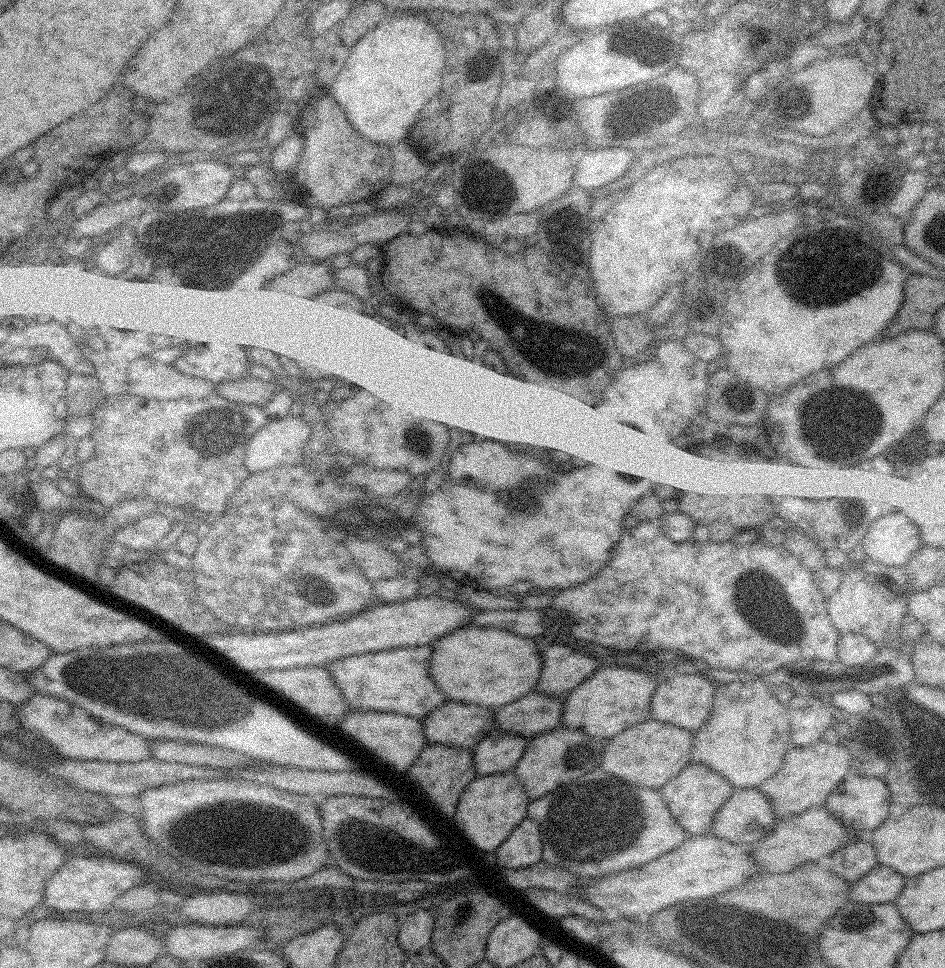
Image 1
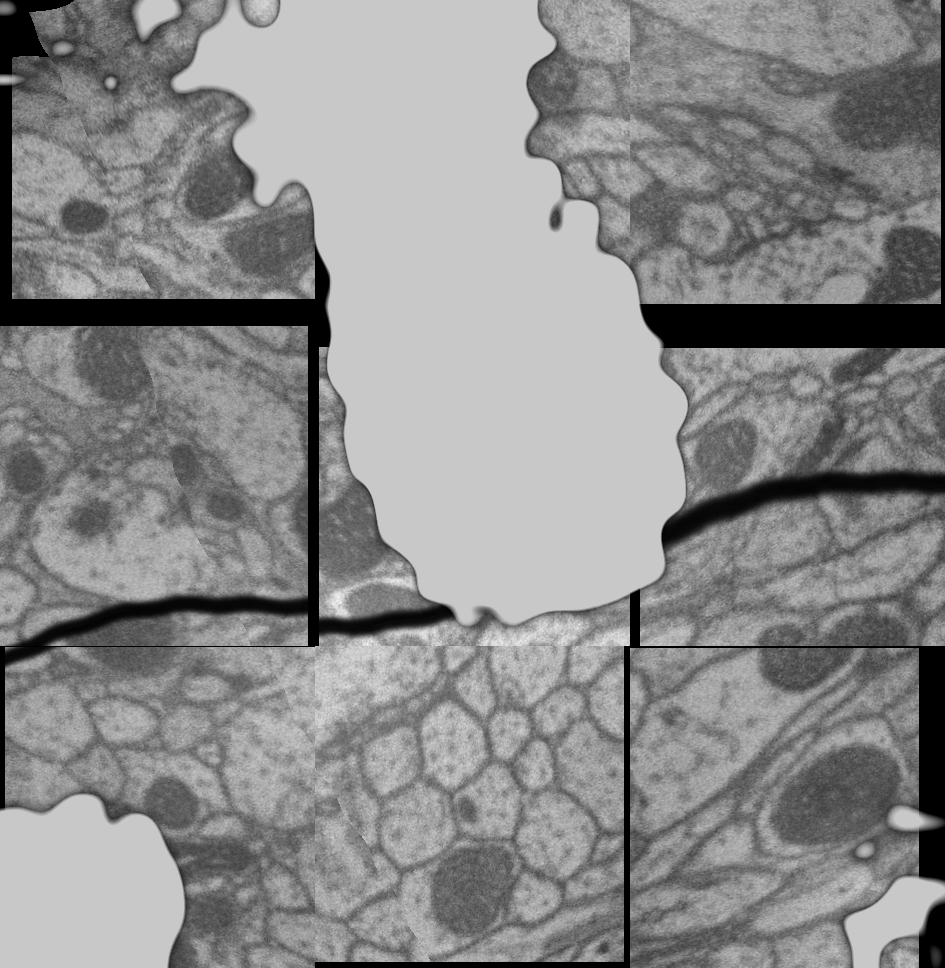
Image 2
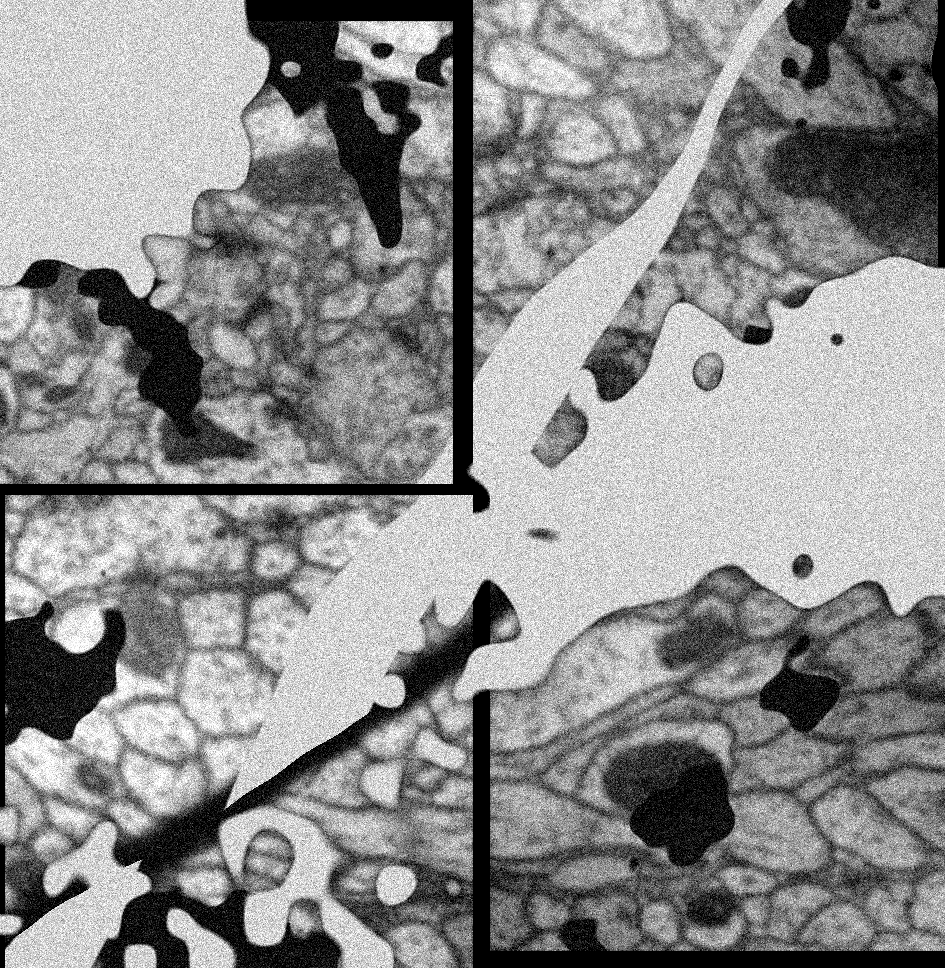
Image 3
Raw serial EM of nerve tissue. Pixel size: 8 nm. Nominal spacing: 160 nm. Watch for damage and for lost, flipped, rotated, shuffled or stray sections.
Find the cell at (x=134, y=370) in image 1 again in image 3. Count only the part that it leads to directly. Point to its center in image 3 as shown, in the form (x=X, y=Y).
(x=513, y=300)

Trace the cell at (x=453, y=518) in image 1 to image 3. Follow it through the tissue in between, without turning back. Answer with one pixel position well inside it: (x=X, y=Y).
(x=230, y=470)

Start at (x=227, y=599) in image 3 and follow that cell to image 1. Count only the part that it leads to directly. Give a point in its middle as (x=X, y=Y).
(x=686, y=701)

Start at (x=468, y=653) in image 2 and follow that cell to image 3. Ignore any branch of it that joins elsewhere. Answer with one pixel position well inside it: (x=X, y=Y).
(x=275, y=560)

